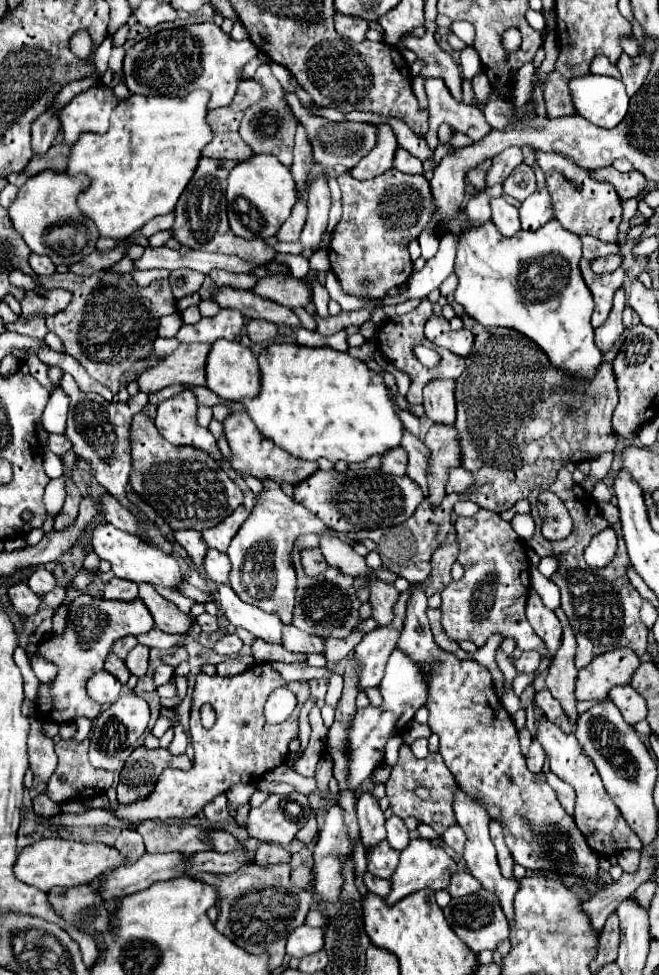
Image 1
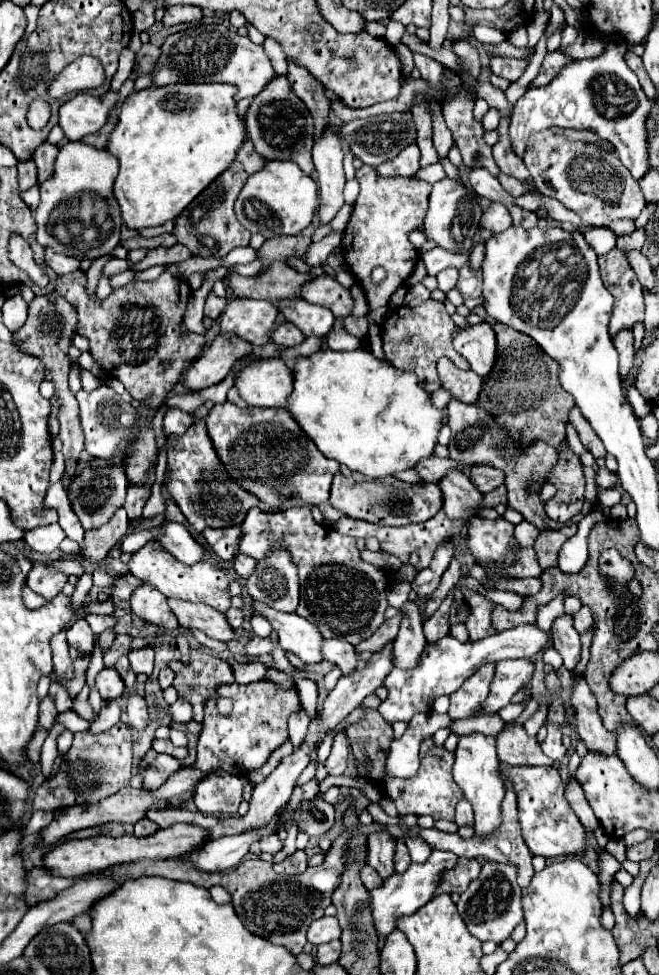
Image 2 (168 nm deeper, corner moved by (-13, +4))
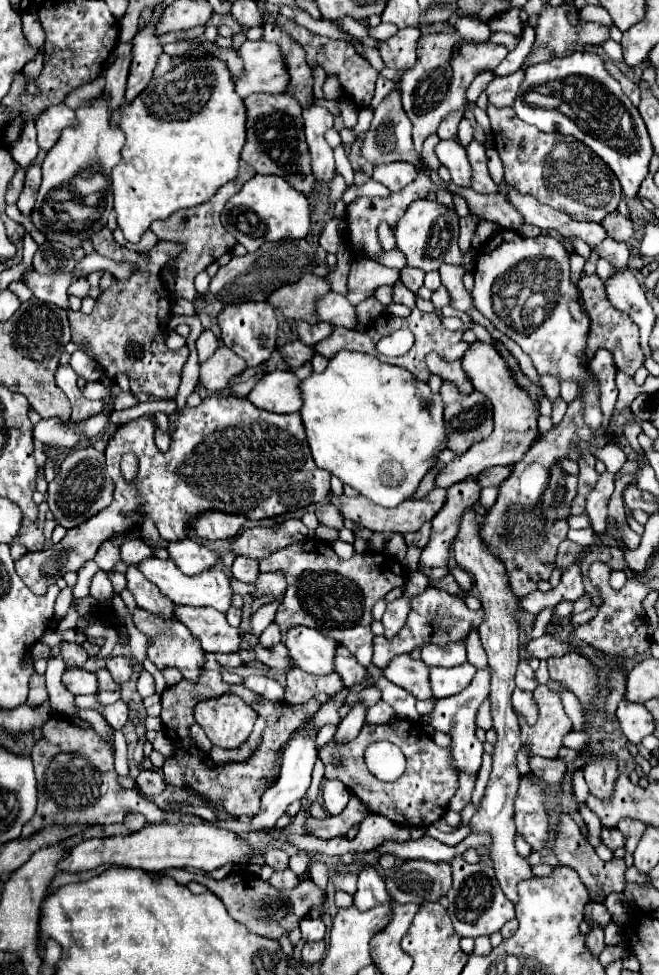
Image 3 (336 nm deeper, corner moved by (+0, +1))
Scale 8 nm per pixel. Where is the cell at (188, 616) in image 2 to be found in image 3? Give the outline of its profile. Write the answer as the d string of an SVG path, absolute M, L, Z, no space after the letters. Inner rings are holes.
M174 606L174 618L178 618L202 644L206 652L238 652L240 632L232 628L224 614L214 608L190 608Z

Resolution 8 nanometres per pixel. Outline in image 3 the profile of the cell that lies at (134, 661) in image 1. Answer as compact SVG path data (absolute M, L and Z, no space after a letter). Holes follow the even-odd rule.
M114 656L114 658L108 658L106 668L110 670L114 682L118 682L118 684L128 682L128 680L132 678L132 672L134 672L132 660L130 660L128 656Z

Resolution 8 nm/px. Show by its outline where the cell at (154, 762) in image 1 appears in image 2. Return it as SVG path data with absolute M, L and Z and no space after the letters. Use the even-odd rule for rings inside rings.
M149 751L141 763L139 763L139 773L143 775L143 787L145 789L159 789L177 769L181 769L181 763L175 761L169 755L159 755L157 751Z

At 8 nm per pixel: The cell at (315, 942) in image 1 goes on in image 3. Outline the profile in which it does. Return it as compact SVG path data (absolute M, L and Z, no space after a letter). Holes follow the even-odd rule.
M304 918L300 922L300 930L302 930L302 940L306 942L316 942L316 940L324 940L326 934L326 926L320 918Z

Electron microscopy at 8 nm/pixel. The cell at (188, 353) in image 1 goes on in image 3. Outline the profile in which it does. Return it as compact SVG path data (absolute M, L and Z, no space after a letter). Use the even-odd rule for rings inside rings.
M218 346L212 358L202 362L200 386L210 392L226 388L228 380L246 370L246 362L226 346Z

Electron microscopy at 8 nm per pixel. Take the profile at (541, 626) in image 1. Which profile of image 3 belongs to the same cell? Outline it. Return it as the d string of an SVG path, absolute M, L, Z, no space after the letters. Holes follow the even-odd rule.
M578 652L564 654L562 658L548 658L550 678L566 684L582 704L588 704L596 694L596 676L592 664Z

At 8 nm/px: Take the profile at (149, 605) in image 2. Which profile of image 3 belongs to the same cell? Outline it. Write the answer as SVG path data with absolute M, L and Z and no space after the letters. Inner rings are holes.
M130 566L126 572L126 588L132 592L136 606L150 612L150 614L158 614L164 618L172 616L172 602L160 594L160 590L144 578L144 574L140 570L136 570L136 566Z

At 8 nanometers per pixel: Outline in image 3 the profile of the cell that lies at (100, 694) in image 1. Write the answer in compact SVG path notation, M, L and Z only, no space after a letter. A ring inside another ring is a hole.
M68 668L62 682L72 694L98 694L98 676L82 668Z

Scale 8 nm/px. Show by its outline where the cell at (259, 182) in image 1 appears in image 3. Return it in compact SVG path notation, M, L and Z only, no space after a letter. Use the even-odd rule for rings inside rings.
M256 174L250 178L242 190L232 196L222 210L224 228L246 246L248 252L258 250L264 242L274 242L282 238L306 238L310 230L310 206L302 192L294 190L290 182L274 174Z

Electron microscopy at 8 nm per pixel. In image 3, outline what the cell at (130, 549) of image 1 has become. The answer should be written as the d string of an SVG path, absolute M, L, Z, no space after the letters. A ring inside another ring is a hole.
M144 558L136 564L138 570L158 586L158 590L170 598L174 604L180 606L204 606L204 608L216 608L218 612L226 612L230 608L232 590L228 584L228 576L222 570L204 570L196 576L182 574L172 560L160 560L160 558Z

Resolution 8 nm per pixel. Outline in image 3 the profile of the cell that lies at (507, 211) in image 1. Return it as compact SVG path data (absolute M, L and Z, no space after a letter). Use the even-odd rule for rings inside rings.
M440 140L440 144L436 146L436 156L440 164L450 170L454 184L470 188L472 170L470 170L470 162L468 162L464 146L450 140Z

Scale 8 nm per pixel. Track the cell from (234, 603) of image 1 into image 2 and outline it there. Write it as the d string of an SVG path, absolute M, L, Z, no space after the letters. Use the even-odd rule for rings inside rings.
M253 601L253 611L261 611L267 617L267 621L277 631L279 643L285 651L297 655L303 663L323 661L323 655L321 655L323 635L319 633L319 629L313 623L299 617L297 613L287 615L271 607L265 607L265 603Z

